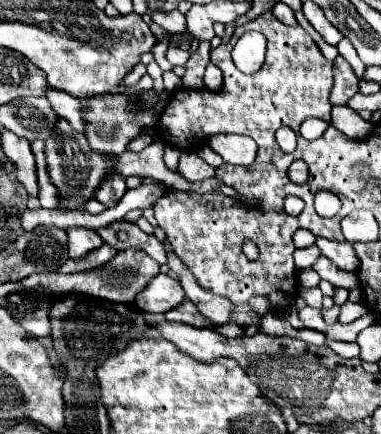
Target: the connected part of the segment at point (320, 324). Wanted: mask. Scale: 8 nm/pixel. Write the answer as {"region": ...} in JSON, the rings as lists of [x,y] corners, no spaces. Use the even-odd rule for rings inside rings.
{"region":[[[304,307],[299,311],[299,318],[308,329],[316,329],[316,331],[322,331],[322,333],[326,333],[326,329],[328,329],[328,325],[324,323],[324,319],[320,315],[320,309]]]}

